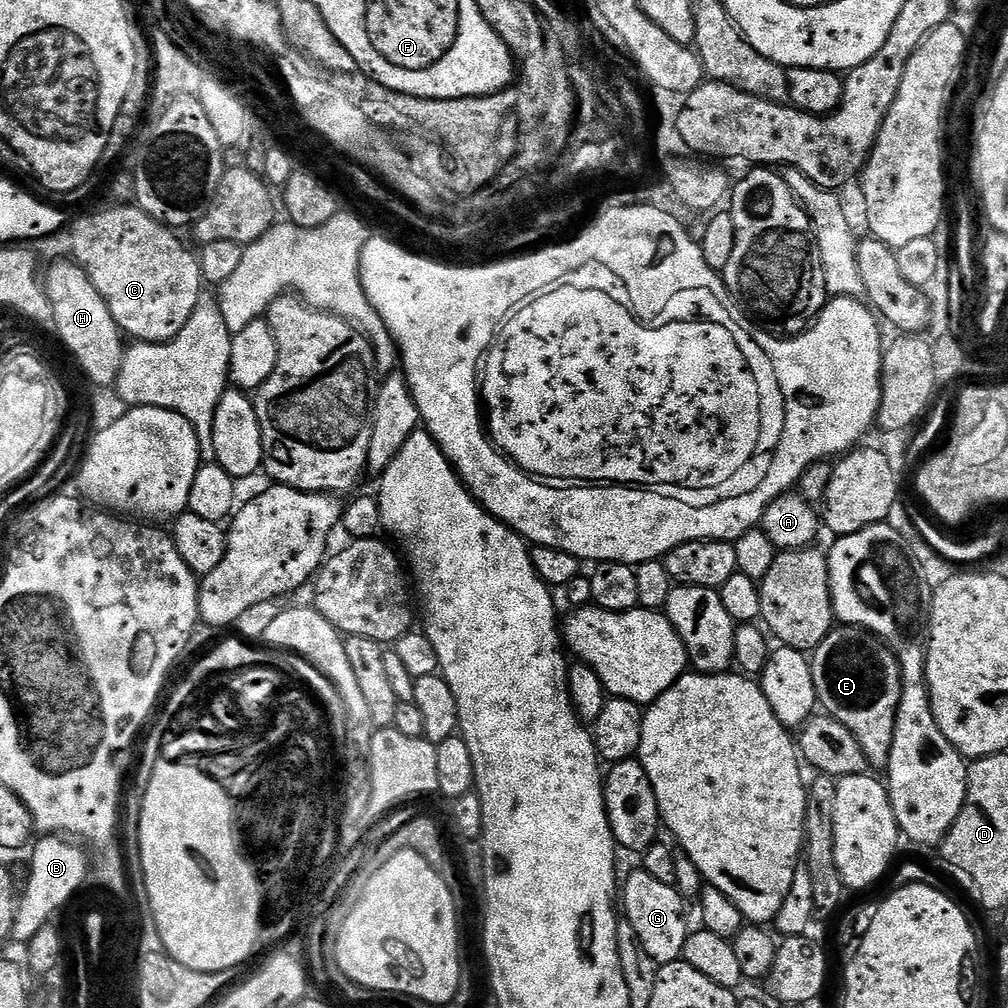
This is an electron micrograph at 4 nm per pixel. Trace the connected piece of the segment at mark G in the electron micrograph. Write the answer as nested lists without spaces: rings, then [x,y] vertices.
[[[643,870],[632,872],[628,881],[622,884],[622,912],[633,926],[642,950],[656,965],[669,964],[684,955],[684,943],[690,931],[688,920],[684,917],[686,900],[676,887],[658,882]]]

